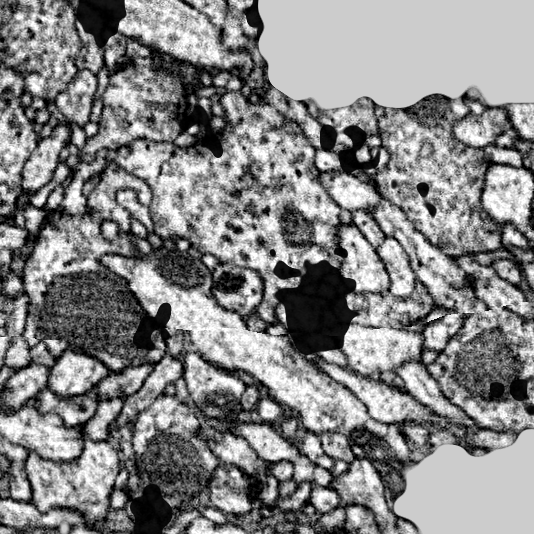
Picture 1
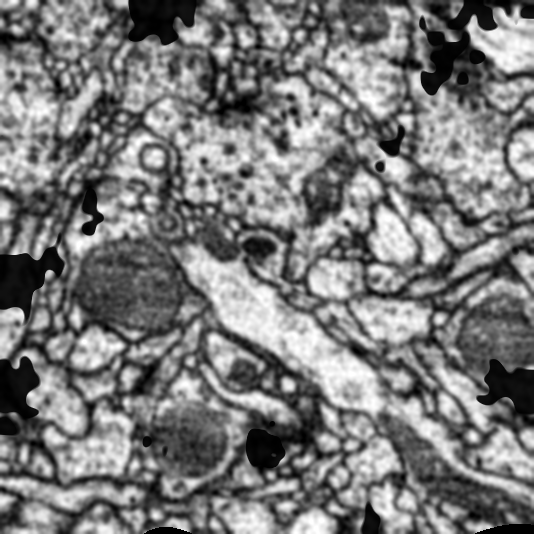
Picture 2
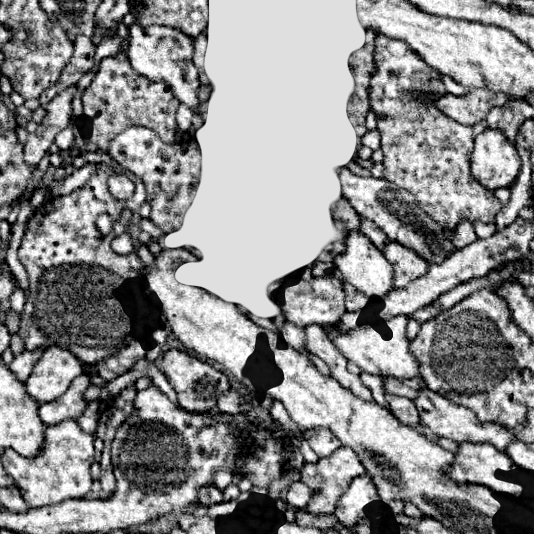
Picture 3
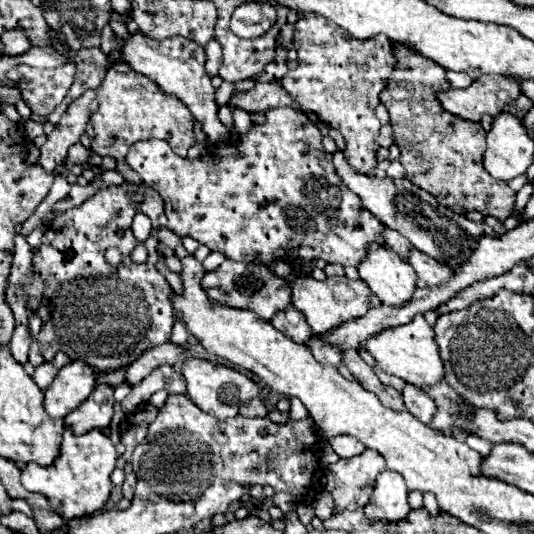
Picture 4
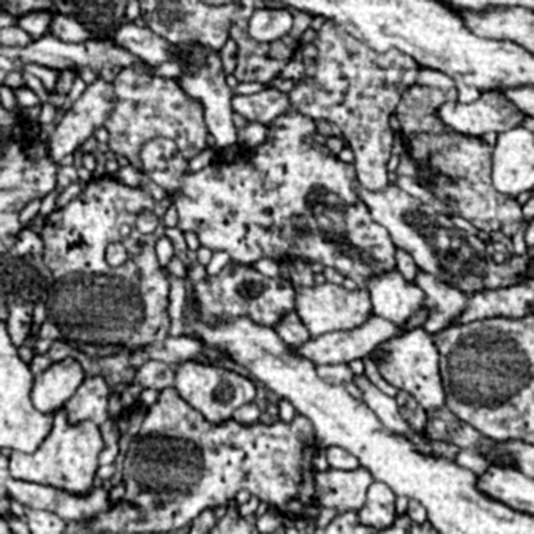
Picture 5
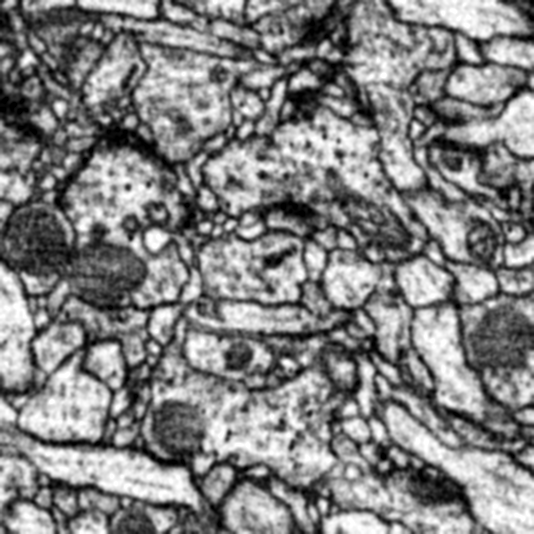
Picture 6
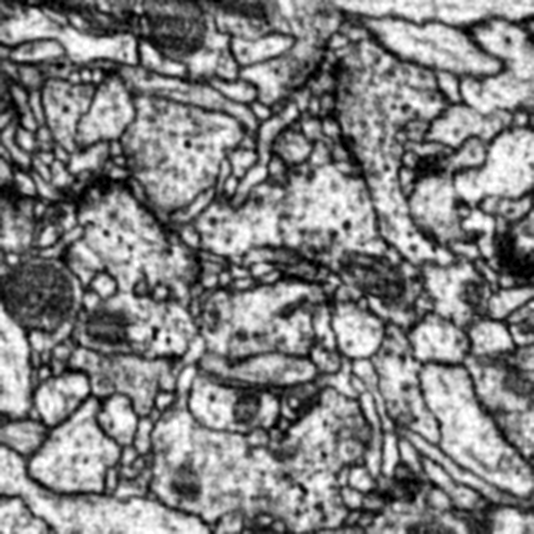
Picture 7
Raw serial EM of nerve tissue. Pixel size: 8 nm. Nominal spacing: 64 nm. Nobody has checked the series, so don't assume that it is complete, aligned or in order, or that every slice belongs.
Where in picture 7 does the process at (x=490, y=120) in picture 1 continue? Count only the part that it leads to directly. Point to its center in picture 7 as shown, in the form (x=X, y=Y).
(x=454, y=126)

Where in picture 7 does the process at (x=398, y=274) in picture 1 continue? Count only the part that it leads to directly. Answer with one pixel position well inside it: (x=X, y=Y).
(x=489, y=338)

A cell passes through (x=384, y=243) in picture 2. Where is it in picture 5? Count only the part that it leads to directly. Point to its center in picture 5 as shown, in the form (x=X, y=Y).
(x=394, y=300)

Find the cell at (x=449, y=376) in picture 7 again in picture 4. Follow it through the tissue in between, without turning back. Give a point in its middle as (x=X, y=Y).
(x=409, y=352)

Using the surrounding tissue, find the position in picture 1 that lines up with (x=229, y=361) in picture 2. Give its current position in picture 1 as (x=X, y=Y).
(x=209, y=386)

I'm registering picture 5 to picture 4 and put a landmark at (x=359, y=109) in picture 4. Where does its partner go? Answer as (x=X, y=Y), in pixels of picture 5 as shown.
(x=369, y=120)

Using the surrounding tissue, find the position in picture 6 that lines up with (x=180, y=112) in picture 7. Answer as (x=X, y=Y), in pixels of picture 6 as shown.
(x=194, y=62)

